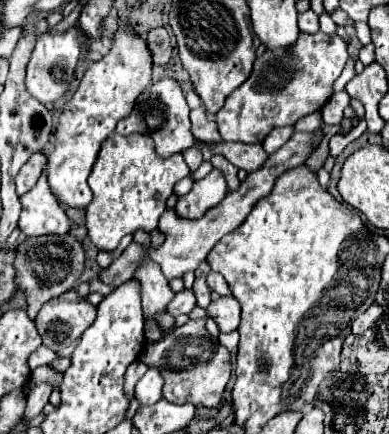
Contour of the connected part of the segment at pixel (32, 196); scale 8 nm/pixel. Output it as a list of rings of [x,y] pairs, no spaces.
[[[46,171],[40,175],[38,183],[20,197],[22,215],[20,215],[20,231],[24,235],[66,235],[70,229],[70,221],[66,217],[64,207],[54,199],[50,185],[46,183]]]

